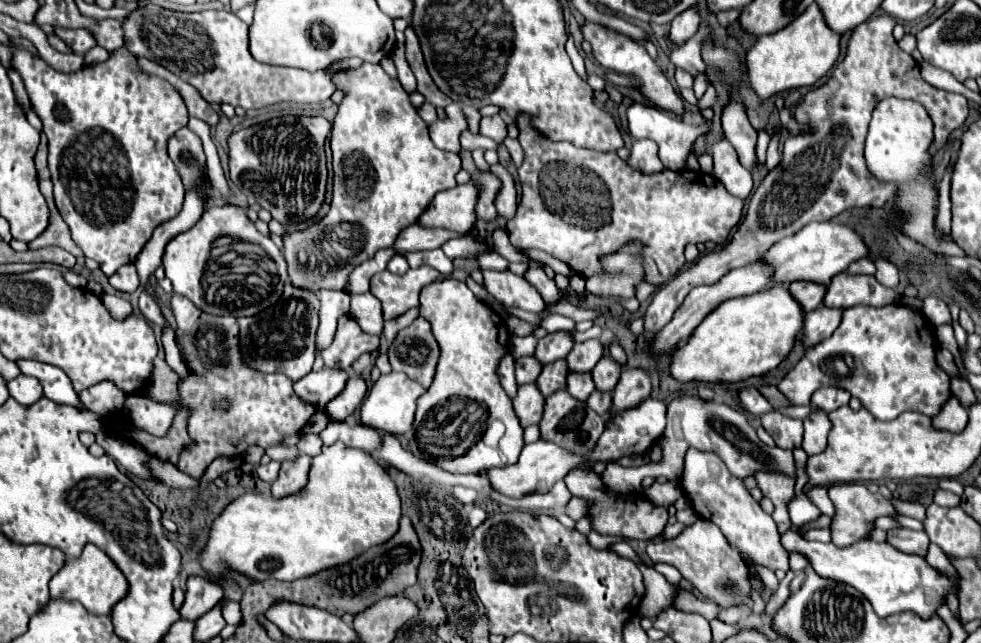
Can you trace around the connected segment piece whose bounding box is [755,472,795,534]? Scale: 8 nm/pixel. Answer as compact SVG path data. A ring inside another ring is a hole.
M757 472L755 476L759 488L763 490L765 498L769 498L775 504L773 520L779 526L779 532L787 532L791 528L789 518L789 502L795 498L795 480L789 480L789 476L779 472Z

